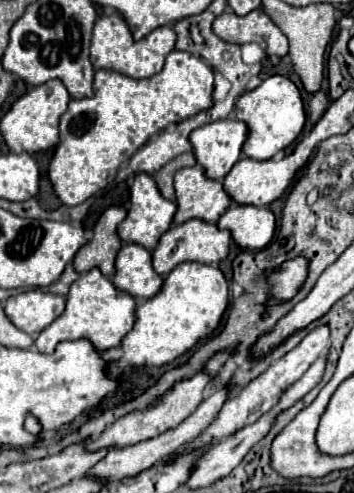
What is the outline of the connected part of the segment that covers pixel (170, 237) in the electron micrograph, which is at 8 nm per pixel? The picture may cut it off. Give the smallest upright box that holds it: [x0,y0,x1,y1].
[153,219,231,277]

